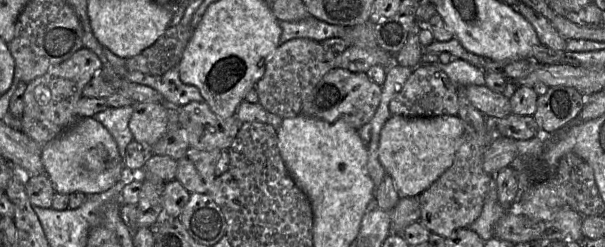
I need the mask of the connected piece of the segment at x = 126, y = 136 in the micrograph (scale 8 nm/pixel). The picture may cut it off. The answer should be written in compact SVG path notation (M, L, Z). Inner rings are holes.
M133 106L106 108L93 116L100 122L114 138L121 158L124 160L127 145L133 140L129 129L129 121L133 113Z

